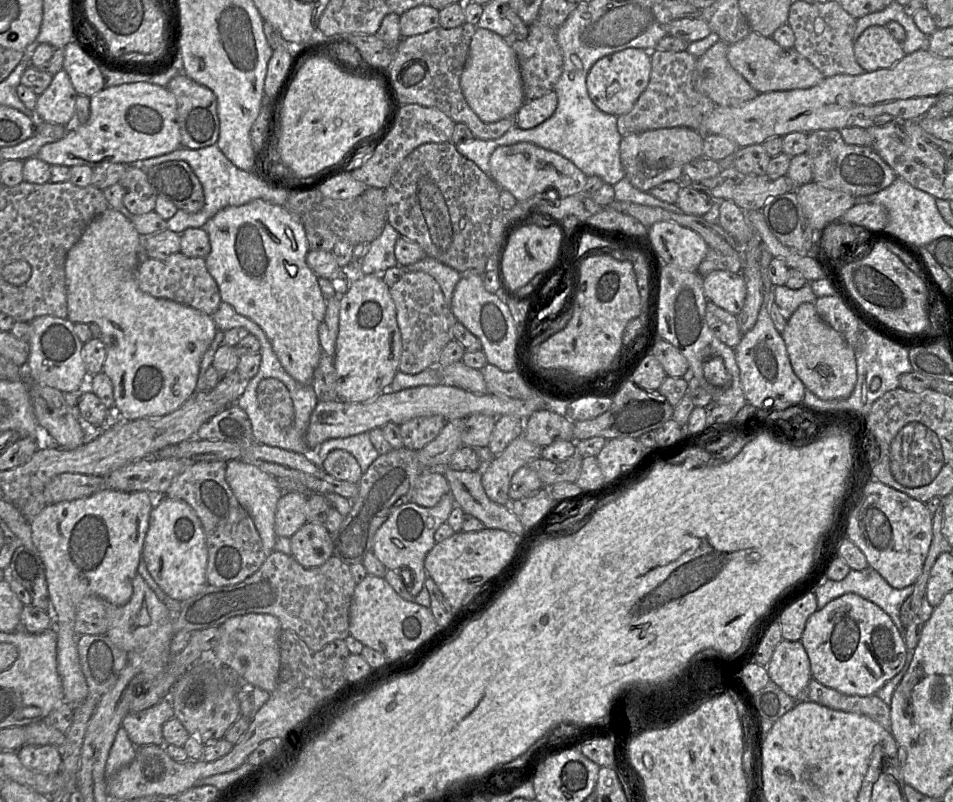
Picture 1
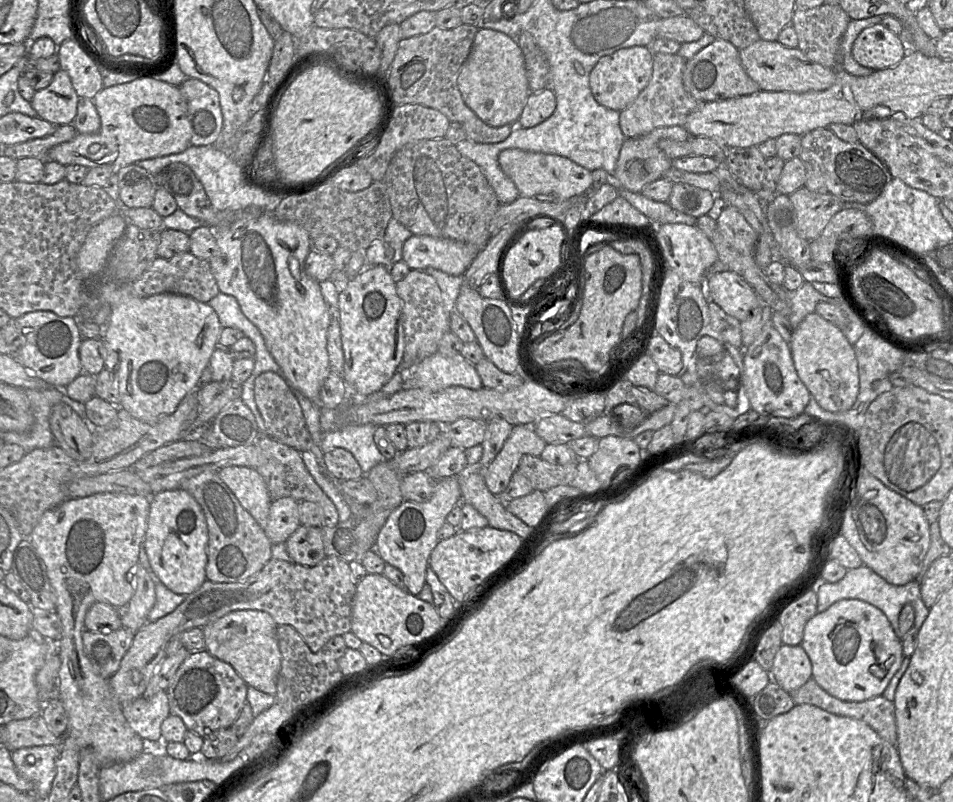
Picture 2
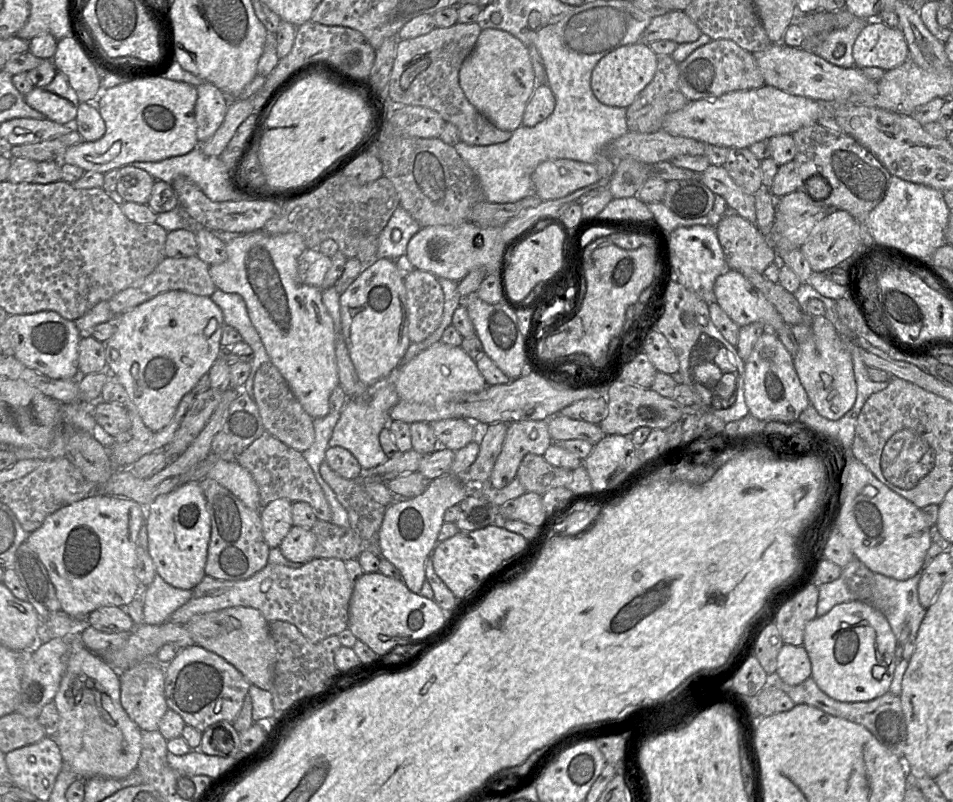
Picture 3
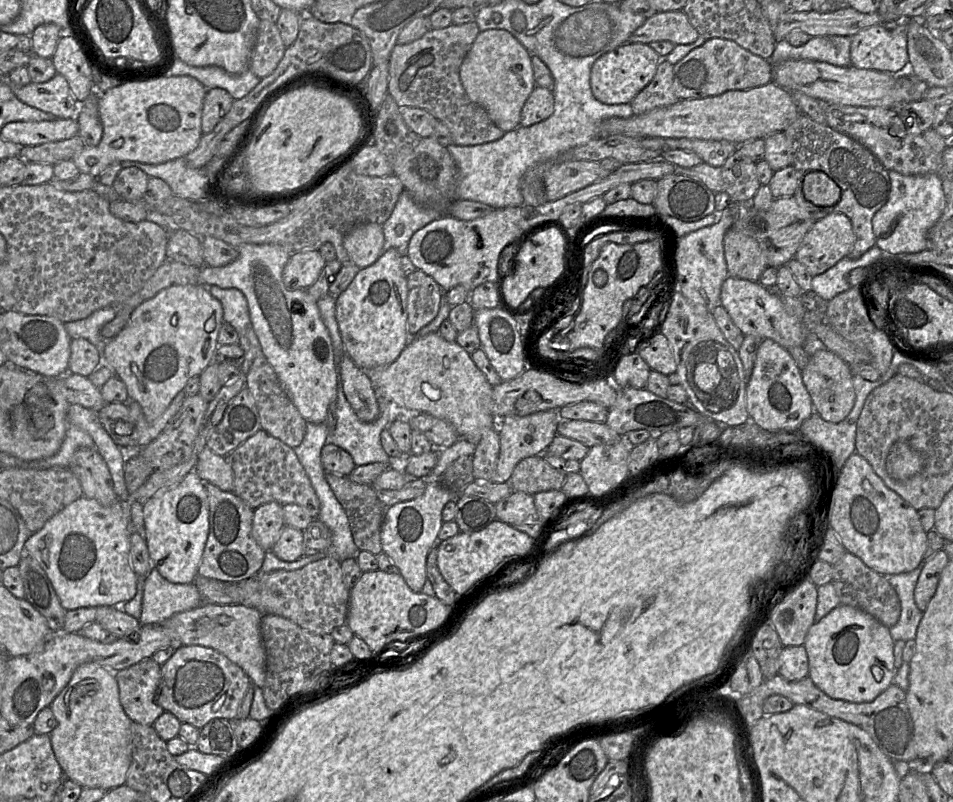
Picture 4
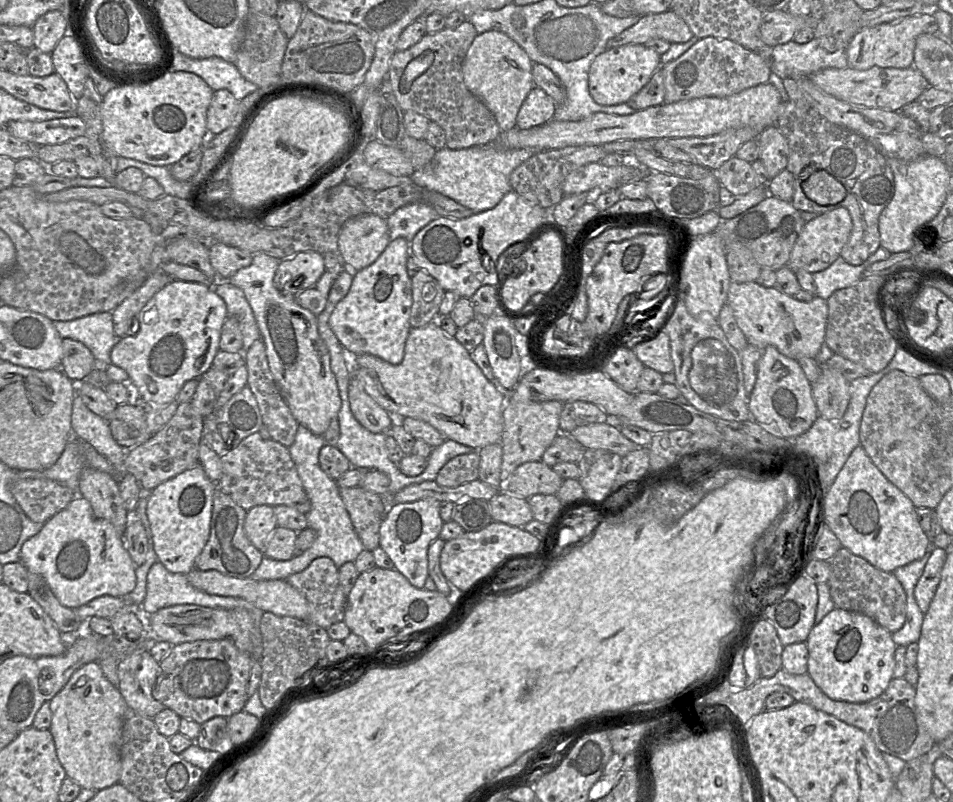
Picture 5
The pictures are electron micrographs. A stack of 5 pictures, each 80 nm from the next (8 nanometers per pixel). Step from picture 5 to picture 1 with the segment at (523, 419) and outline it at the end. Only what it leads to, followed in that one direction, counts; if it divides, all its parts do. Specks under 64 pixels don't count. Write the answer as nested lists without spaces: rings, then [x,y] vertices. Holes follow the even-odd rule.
[[[523,433],[506,449],[481,469],[481,482],[488,498],[503,506],[510,506],[508,495],[514,473],[529,461],[541,458],[541,446],[530,442]]]

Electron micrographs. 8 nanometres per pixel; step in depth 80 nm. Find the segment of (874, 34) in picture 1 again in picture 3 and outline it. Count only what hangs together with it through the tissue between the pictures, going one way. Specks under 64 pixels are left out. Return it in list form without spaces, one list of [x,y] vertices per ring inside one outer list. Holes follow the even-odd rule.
[[[873,20],[860,32],[852,47],[854,67],[877,67],[891,70],[909,59],[908,45],[902,30]]]

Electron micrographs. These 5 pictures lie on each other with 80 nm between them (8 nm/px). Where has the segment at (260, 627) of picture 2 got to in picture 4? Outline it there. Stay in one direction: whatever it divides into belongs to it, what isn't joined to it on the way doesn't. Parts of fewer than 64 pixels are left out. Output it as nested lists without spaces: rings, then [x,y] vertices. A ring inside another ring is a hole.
[[[201,605],[178,613],[162,625],[179,645],[204,646],[218,651],[247,674],[253,686],[263,687],[266,653],[260,632],[261,614],[243,605]]]

